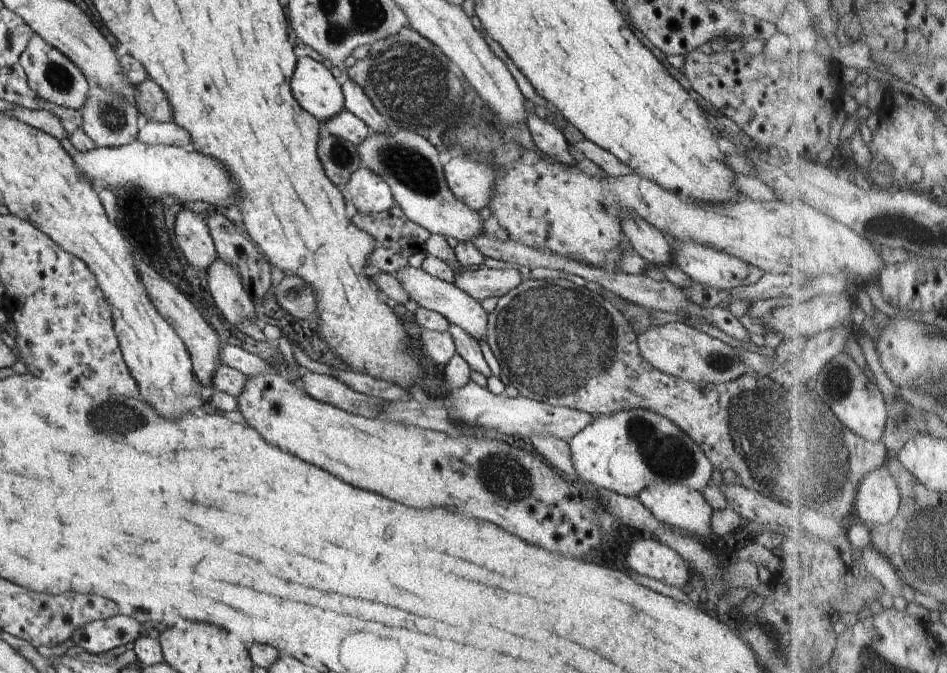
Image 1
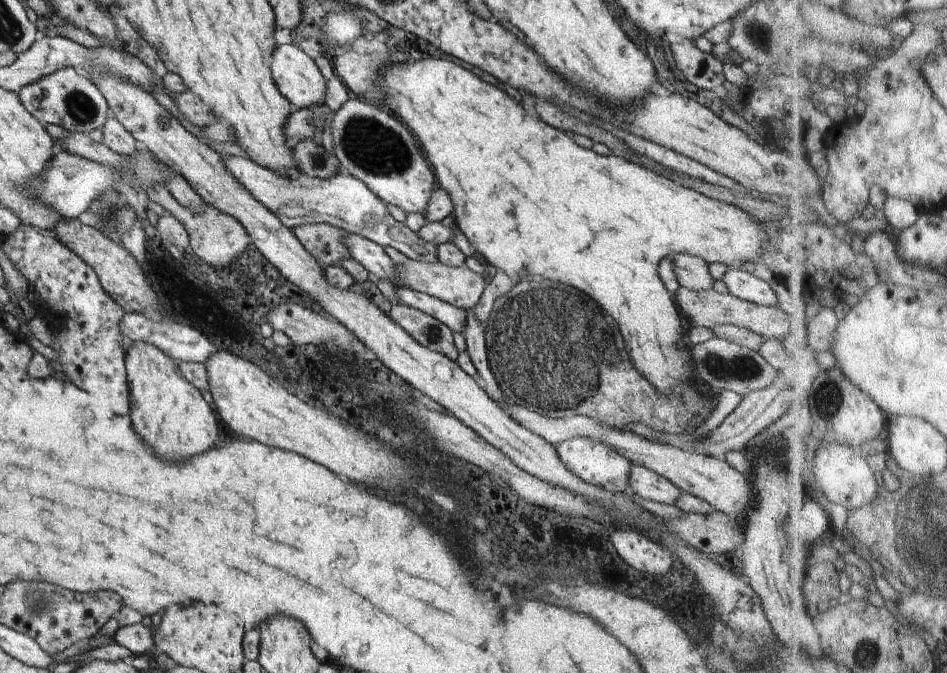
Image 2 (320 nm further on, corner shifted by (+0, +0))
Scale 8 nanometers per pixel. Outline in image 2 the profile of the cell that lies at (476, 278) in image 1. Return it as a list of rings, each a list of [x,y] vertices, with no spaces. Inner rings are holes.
[[[406,260],[402,264],[395,265],[396,280],[404,284],[404,288],[409,287],[413,290],[425,293],[451,306],[460,309],[472,309],[480,301],[483,291],[487,287],[487,283],[482,275],[475,273],[466,265],[460,267],[447,266],[440,262],[434,264],[426,264],[416,262],[416,260]]]

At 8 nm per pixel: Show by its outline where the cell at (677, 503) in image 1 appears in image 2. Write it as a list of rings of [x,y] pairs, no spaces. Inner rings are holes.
[[[633,463],[630,468],[630,491],[640,498],[666,505],[675,505],[676,500],[682,496],[680,488],[670,480],[654,470]]]

